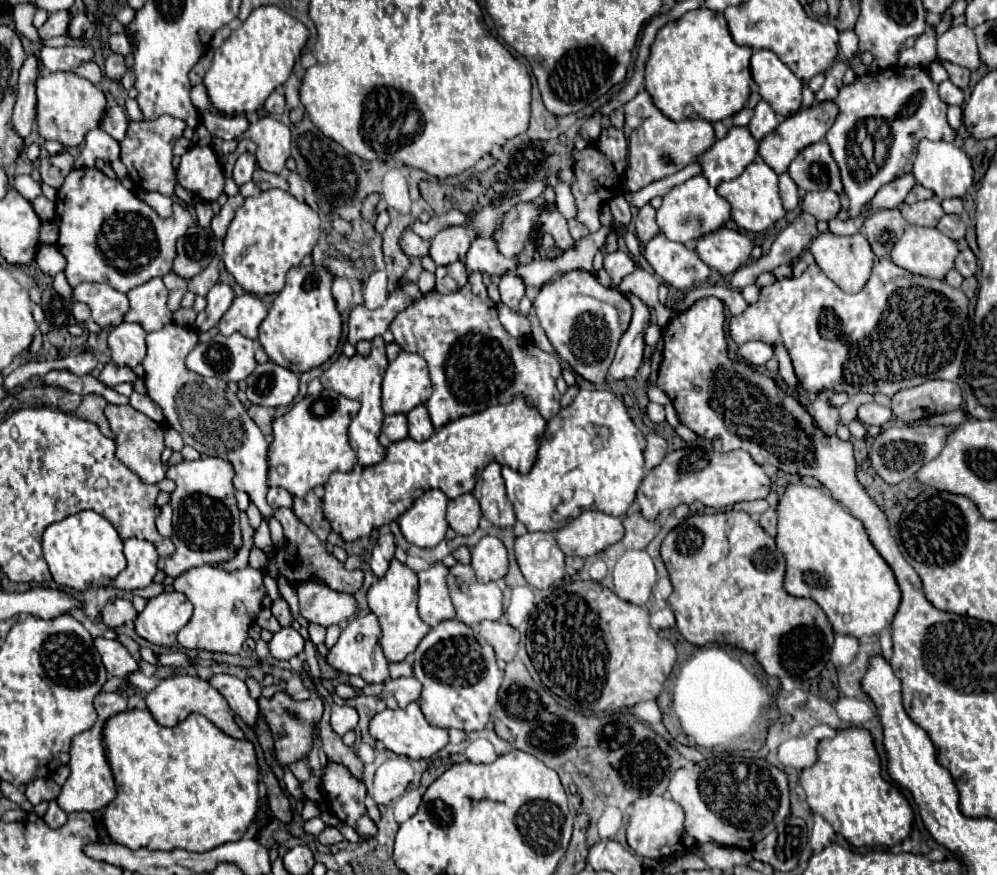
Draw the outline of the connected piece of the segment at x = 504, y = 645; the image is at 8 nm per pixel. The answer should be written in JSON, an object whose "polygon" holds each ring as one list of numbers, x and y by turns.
{"polygon":[[484,620,484,622,480,622,478,628,480,628,480,636,494,648,498,660,510,662,516,656,520,632,516,628,512,628,508,622]]}

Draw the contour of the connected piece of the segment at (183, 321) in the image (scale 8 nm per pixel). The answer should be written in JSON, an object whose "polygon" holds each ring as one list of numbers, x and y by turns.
{"polygon":[[180,308,180,310,174,312,174,322,180,324,180,326,192,328,194,326,194,320,196,320,196,312,192,308]]}

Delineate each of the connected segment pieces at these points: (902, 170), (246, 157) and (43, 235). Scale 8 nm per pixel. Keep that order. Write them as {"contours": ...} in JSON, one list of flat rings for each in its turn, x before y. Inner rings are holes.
{"contours":[[[892,66,878,74,858,76,852,84,840,88,834,102,840,106,840,116,828,130,826,140,840,166,844,190,850,196,850,216,858,216,860,208,868,204,884,184,912,170,912,160,922,138,942,140,942,130,950,130,950,142,956,138,956,130,946,122,948,106,938,96,938,84,918,66],[870,120,876,124,874,130,868,130],[866,138,872,138,872,158,866,158,862,152]],[[244,152,244,154,236,160,236,164,234,164,234,172,232,172,234,182,236,182,238,186,250,182,254,168,256,168,256,156,250,154,250,152]],[[56,222,42,224,42,230,40,230,40,246,56,244,56,240,58,240,58,226,56,226]]]}

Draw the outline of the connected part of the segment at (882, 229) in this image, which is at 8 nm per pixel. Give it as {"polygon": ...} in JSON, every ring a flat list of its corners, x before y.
{"polygon":[[892,208,892,210,878,210,870,214,862,226,862,234,870,242,872,252,876,256,888,256,892,246,900,240,904,228,906,222,900,210]]}

